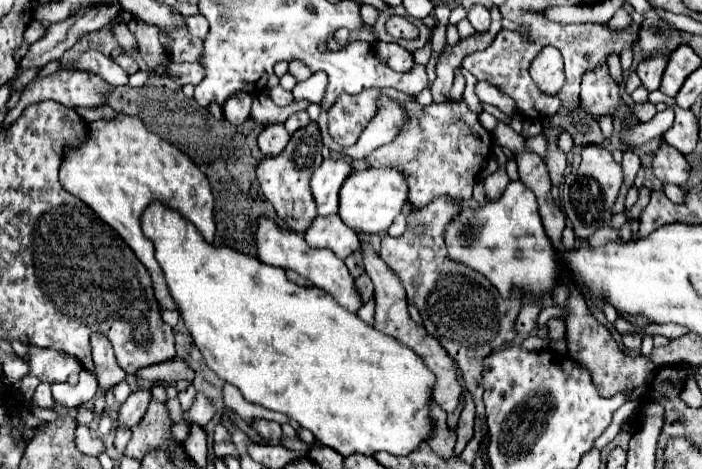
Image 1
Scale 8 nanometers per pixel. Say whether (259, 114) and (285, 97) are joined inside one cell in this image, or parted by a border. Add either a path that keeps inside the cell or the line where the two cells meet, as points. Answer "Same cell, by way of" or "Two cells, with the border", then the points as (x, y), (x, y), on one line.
Two cells, with the border (266, 92), (266, 94), (269, 95), (269, 97), (272, 99), (272, 102), (274, 102), (276, 106), (286, 107), (293, 103)

